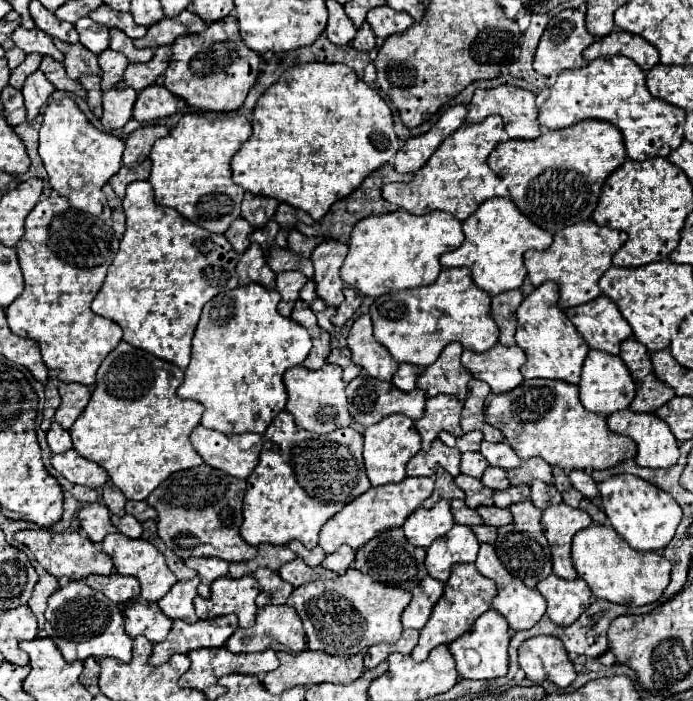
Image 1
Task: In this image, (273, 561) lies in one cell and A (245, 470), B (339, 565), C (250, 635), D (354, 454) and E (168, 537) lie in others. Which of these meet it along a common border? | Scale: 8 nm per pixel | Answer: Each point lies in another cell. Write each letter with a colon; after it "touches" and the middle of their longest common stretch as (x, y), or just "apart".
A: apart
B: apart
C: apart
D: touches (272, 544)
E: touches (254, 557)

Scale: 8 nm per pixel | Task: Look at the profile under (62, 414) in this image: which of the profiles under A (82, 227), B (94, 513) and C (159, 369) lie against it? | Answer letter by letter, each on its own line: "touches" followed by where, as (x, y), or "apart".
A: touches (76, 382)
B: apart
C: touches (82, 409)

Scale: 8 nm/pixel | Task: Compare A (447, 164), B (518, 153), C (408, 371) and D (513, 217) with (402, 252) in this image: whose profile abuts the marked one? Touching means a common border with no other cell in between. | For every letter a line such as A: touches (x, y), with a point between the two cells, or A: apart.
A: touches (430, 211)
B: apart
C: apart
D: touches (455, 248)

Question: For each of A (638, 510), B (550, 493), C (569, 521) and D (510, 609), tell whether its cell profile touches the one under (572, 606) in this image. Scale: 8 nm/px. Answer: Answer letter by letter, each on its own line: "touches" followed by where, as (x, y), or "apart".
A: apart
B: apart
C: touches (563, 578)
D: touches (544, 599)

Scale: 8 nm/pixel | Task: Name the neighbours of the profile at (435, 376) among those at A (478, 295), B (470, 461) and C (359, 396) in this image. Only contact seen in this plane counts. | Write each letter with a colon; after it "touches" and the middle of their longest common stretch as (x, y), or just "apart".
A: touches (442, 350)
B: apart
C: touches (422, 390)

